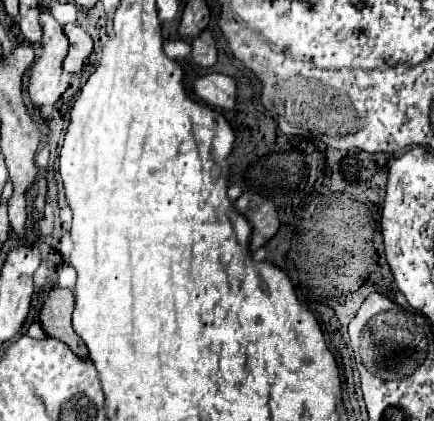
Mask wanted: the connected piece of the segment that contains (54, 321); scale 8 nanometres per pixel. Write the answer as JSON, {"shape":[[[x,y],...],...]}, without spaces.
{"shape":[[[53,286],[39,310],[39,322],[47,336],[65,342],[75,354],[85,356],[87,348],[83,340],[73,332],[73,326],[71,326],[73,306],[75,306],[73,292],[69,288]]]}

